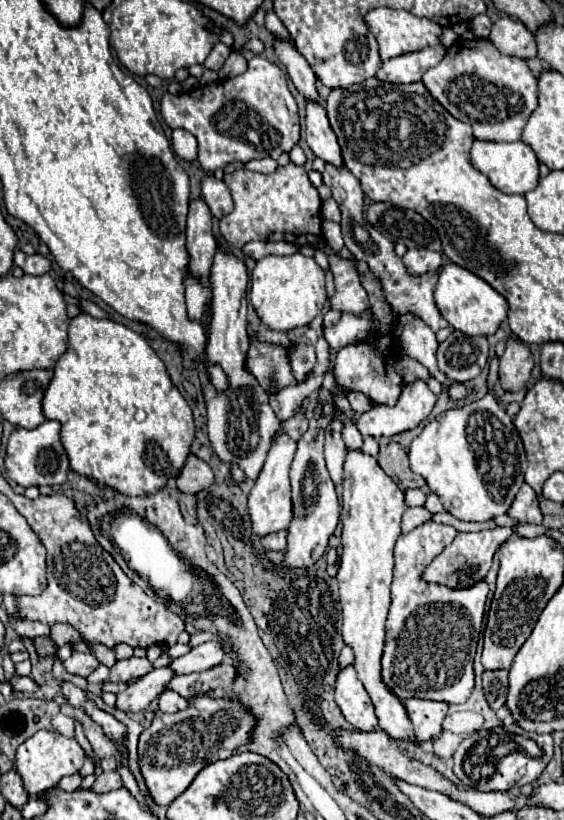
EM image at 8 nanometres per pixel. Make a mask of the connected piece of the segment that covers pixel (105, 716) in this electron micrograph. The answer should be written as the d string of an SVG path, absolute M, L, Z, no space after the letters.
M91 701L91 711L87 711L87 713L89 713L89 717L91 717L93 721L97 721L97 723L103 727L103 731L105 731L107 737L111 737L111 739L115 739L115 741L123 741L123 737L125 737L125 727L123 727L113 715L101 711L93 701Z

